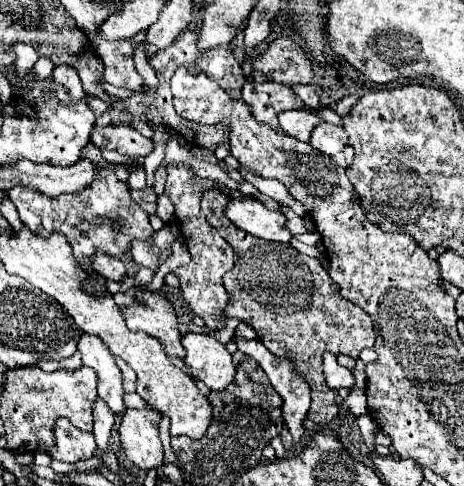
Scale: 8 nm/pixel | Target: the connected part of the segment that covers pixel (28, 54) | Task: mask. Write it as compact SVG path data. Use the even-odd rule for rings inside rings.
M20 42L14 44L14 50L16 50L16 72L20 76L24 76L24 74L30 72L30 68L33 68L39 58L39 54L33 47L20 44Z

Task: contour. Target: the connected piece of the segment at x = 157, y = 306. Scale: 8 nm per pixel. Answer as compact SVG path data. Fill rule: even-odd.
M138 290L130 306L120 306L124 322L130 330L142 330L152 338L160 340L166 354L184 358L184 348L180 344L176 312L172 304L158 292Z

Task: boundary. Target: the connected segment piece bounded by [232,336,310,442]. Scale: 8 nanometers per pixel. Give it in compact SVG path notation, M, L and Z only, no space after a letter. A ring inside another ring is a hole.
M232 336L232 340L236 342L236 346L238 346L240 352L252 356L252 358L260 364L260 368L266 372L270 384L272 384L272 386L276 388L276 392L282 396L282 400L284 400L284 404L282 404L284 422L286 422L286 426L290 428L290 434L292 434L294 442L298 442L298 440L304 436L304 432L306 432L304 426L302 426L302 422L304 422L306 412L308 412L308 408L310 408L310 388L308 388L308 384L304 382L304 378L300 378L300 374L298 374L296 370L292 370L292 366L290 366L288 360L274 356L260 340L246 340L246 338L238 338L238 336Z

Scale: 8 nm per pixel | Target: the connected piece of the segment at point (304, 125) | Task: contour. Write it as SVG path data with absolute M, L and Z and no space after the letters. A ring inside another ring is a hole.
M286 110L286 112L278 114L278 122L280 122L280 128L288 136L292 136L296 140L302 140L302 142L308 142L310 140L310 132L320 122L320 118L316 114L312 114L312 112Z

